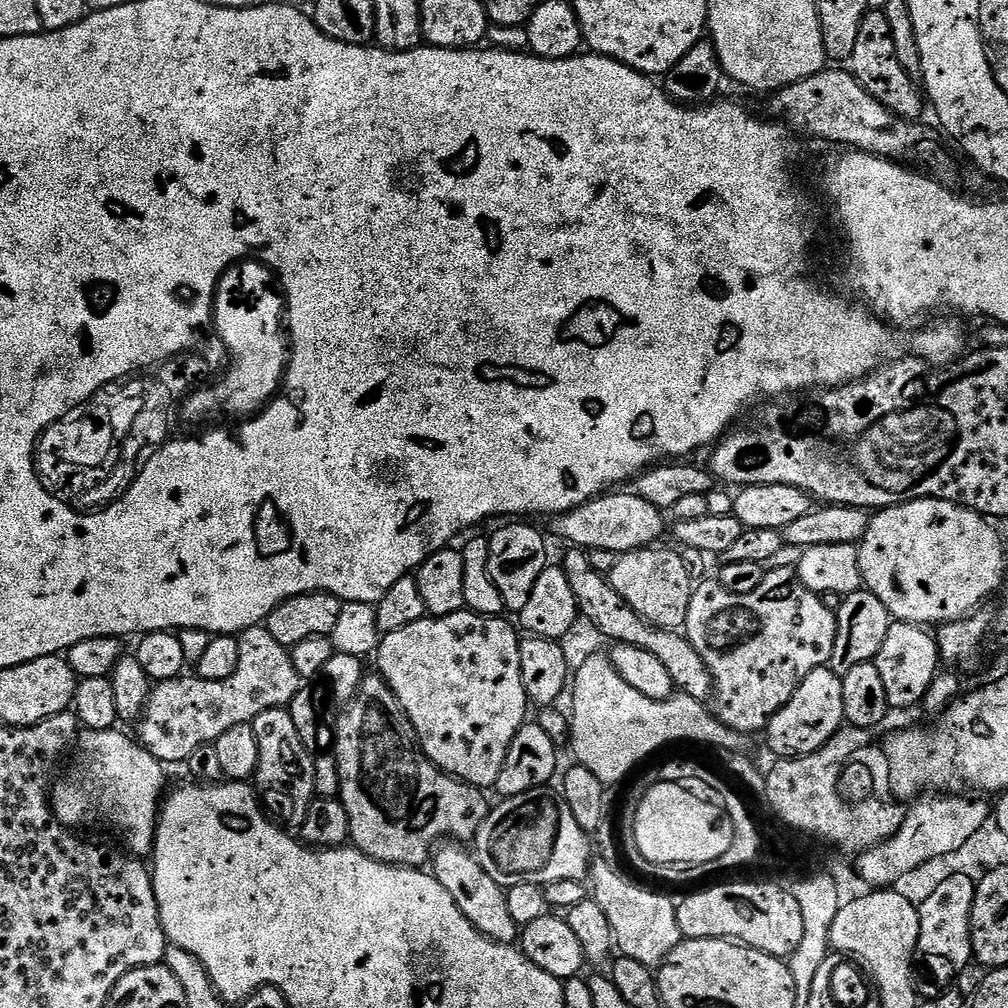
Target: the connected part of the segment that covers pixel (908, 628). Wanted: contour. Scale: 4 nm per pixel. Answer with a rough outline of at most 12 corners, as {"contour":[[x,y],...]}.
{"contour":[[894,622],[874,662],[889,709],[917,707],[942,668],[927,627]]}

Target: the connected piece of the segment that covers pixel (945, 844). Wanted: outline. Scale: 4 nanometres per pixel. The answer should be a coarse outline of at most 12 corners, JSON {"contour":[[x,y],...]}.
{"contour":[[977,792],[926,794],[892,839],[859,853],[884,890],[956,852],[991,819]]}

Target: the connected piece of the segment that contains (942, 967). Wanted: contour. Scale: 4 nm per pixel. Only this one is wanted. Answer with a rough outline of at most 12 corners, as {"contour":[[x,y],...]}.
{"contour":[[955,874],[919,906],[919,955],[940,980],[973,963],[977,881]]}

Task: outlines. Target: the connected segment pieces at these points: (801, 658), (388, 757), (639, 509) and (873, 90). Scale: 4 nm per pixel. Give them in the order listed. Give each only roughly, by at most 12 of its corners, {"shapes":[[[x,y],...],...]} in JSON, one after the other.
{"shapes":[[[792,566],[697,583],[682,632],[714,713],[763,733],[831,661],[836,614]],[[383,676],[334,724],[351,847],[420,868],[488,817]],[[616,490],[555,517],[569,545],[623,554],[655,545],[661,509]],[[883,10],[862,18],[850,71],[886,110],[919,121],[926,100],[902,70]]]}

